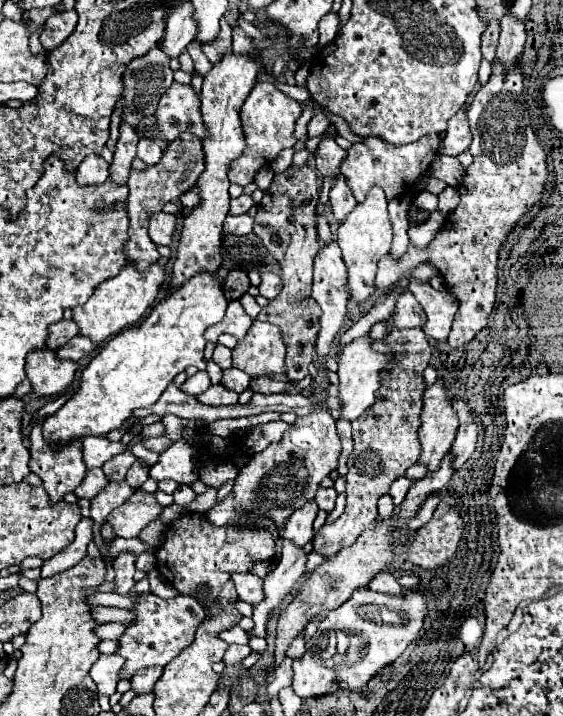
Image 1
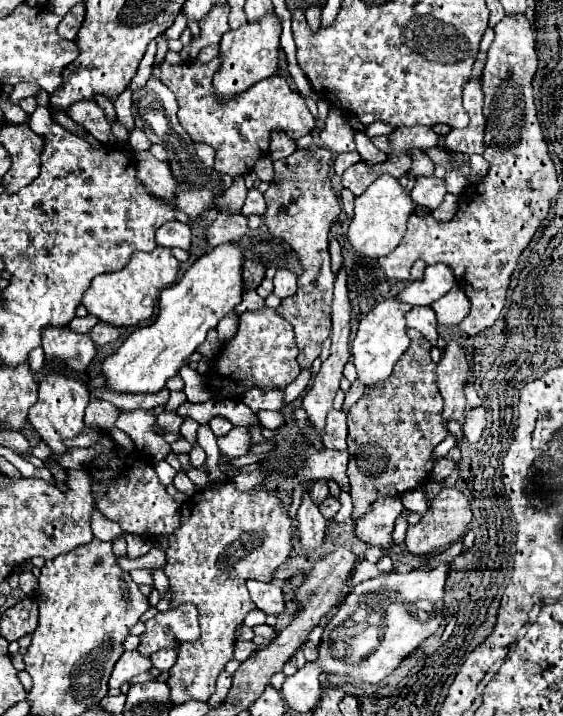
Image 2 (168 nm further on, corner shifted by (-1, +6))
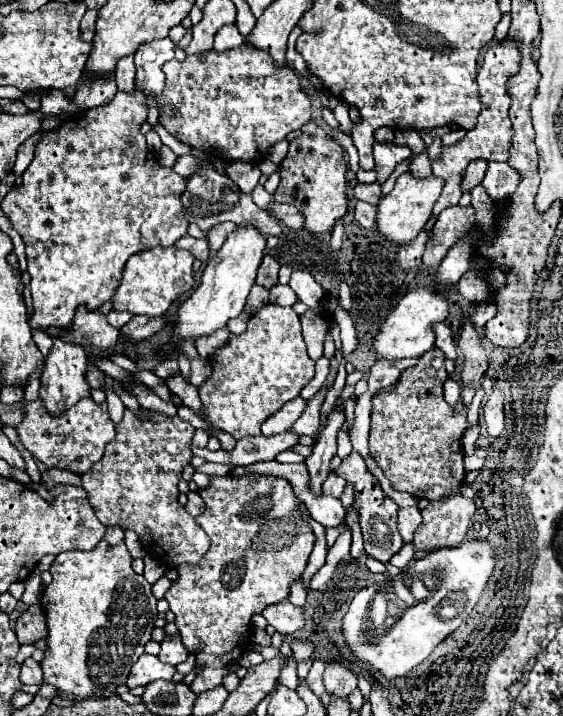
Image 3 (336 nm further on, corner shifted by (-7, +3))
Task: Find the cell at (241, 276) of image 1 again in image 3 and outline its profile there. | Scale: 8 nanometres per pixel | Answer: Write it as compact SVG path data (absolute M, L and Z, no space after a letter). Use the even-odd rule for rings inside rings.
M265 255L263 263L259 265L255 283L265 289L271 289L273 285L277 285L277 273L279 273L279 263L271 255Z

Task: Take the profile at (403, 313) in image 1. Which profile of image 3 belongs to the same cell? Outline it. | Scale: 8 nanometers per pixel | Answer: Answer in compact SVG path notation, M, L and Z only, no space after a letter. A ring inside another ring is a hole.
M437 323L435 325L435 333L437 333L437 341L435 345L445 353L445 357L449 359L457 359L457 351L455 351L455 343L453 343L453 333L445 323Z

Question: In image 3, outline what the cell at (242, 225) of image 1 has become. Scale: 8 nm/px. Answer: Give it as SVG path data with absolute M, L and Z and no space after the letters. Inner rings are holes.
M217 223L215 227L211 227L211 231L207 231L207 241L211 245L213 251L219 251L223 241L227 239L227 235L235 229L237 225L235 223Z

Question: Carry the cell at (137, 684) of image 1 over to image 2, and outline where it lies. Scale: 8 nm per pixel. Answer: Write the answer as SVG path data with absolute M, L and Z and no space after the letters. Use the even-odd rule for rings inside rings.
M165 650L165 652L155 652L153 656L149 656L153 662L153 668L157 668L159 672L167 672L175 660L177 660L177 652L175 650Z

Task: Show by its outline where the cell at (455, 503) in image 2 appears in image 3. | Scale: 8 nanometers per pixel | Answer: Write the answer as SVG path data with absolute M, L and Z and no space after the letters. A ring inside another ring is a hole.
M437 347L421 355L417 367L401 373L391 393L381 393L373 399L371 413L371 457L379 463L393 489L429 501L421 511L423 521L413 539L413 545L421 551L463 543L476 512L474 500L459 493L465 479L461 435L467 429L469 407L459 401L449 405L443 399L443 383L449 377L443 361L445 355Z

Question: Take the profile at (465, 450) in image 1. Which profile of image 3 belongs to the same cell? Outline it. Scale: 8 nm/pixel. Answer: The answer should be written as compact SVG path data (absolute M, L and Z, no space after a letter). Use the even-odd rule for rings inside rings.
M495 389L491 393L491 397L487 399L485 403L485 409L483 409L483 417L485 417L485 427L487 427L487 433L491 437L499 437L505 429L505 413L503 413L503 405L505 405L505 397L499 389Z

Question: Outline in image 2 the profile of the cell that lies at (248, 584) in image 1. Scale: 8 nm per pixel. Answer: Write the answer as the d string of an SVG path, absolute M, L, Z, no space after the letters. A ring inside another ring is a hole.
M247 580L245 582L251 600L257 604L259 610L267 612L267 614L281 614L283 612L283 592L279 586L271 584L271 582L257 582L257 580Z

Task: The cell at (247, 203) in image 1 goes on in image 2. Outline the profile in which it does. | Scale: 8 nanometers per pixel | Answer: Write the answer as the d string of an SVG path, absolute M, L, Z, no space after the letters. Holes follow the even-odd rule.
M251 188L247 192L247 198L245 198L245 204L241 208L241 214L249 216L249 214L263 214L265 212L265 200L263 200L263 194L257 190L257 188Z

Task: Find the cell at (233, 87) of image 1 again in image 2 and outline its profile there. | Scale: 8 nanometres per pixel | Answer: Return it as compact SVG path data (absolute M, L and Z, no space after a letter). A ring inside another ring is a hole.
M275 14L261 18L259 22L253 24L243 24L239 30L231 30L221 38L219 44L219 60L221 66L215 72L213 78L213 88L215 88L215 96L217 100L229 100L241 92L245 92L247 88L251 88L253 84L257 84L259 80L273 76L277 70L277 56L279 56L279 34L281 34L281 24L279 18Z

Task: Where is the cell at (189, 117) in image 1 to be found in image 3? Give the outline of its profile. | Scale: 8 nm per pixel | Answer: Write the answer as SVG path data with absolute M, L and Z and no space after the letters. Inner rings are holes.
M239 45L231 51L211 49L197 55L187 55L183 63L171 59L163 65L163 73L165 87L159 95L163 109L159 123L181 143L215 157L259 163L271 145L285 139L287 133L301 129L311 119L311 101L301 89L295 69L287 65L275 67L267 51L255 49L251 45Z

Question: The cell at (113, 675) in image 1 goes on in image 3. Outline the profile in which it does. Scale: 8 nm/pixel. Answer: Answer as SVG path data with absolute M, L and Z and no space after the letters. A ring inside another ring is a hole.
M141 655L139 661L133 665L131 669L131 675L127 679L127 685L129 689L135 689L135 687L145 687L157 679L165 679L169 681L171 677L175 675L175 667L173 665L165 665L161 663L157 657L153 655Z

